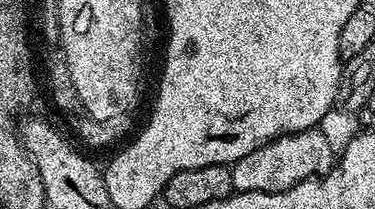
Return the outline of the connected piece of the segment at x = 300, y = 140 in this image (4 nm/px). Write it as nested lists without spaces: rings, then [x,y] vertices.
[[[320,129],[303,130],[262,144],[262,148],[254,148],[250,156],[231,163],[232,188],[236,192],[286,192],[286,188],[294,188],[294,184],[302,184],[302,180],[328,174],[333,165],[334,153]]]

